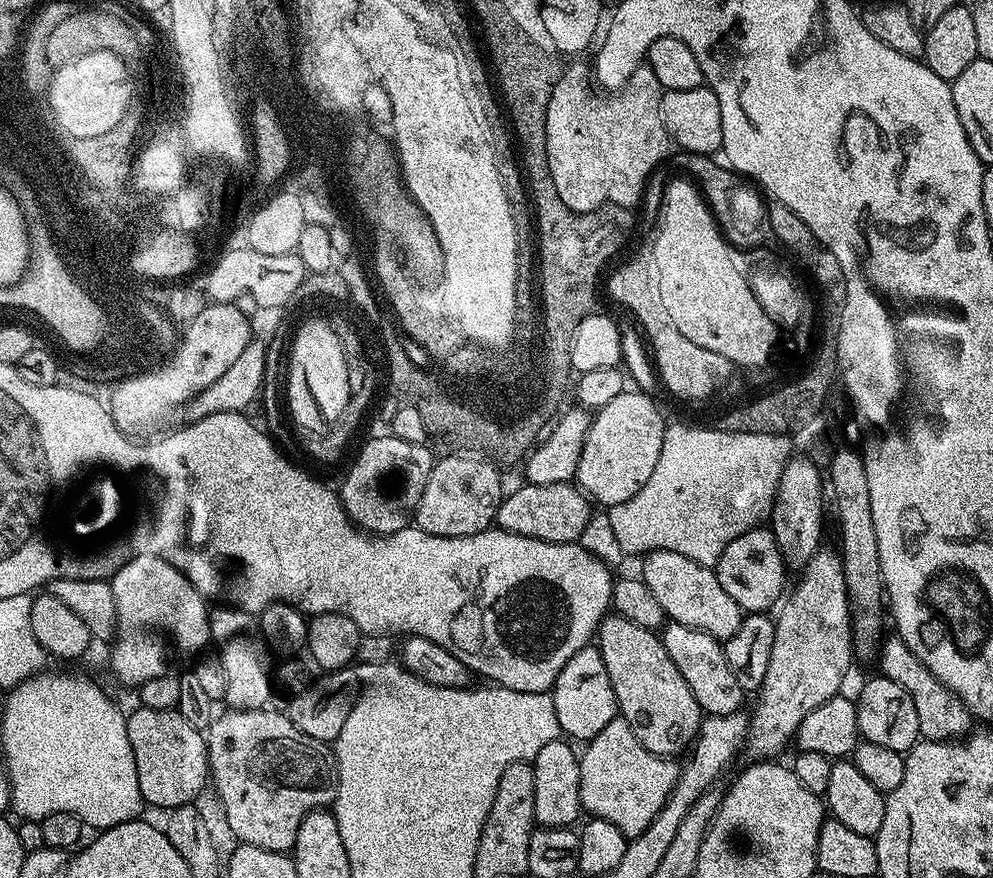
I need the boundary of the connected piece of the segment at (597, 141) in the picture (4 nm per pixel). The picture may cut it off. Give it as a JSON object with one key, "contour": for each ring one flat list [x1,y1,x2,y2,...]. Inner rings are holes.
{"contour":[[647,66,636,68,619,90,600,94,604,96,588,92,588,80,590,84,589,69,587,72,584,68,565,67,550,94,549,106,546,107,546,156,554,190,559,203,572,204,572,208,592,208,592,204,598,205,600,200,632,204,632,200,640,200,636,192,644,194,649,176,664,164,664,155,670,149,668,131,660,113,660,100,665,89,661,88,654,70]]}

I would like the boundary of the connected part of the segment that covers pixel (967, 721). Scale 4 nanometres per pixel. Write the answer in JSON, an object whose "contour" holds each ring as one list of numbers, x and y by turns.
{"contour":[[899,638,885,639,878,649,879,658,879,671,883,676,890,678,890,682,898,682,898,686,902,686,902,690,914,698,914,711,918,714,918,726,923,739,960,740,973,731,974,717,962,698,958,698,958,694,951,692,941,680,934,678,934,674,930,674,928,667,912,653,906,642]]}

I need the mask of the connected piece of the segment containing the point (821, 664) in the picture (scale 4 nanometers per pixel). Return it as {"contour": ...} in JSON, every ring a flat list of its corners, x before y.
{"contour":[[822,546,806,567,799,569,796,585,793,588,791,585,786,599,779,605,770,667,755,697,756,709,750,712,748,738,743,746,749,761,764,762,779,757,776,755,795,741,802,718,843,689,840,687,844,675,854,661,844,557,832,548]]}

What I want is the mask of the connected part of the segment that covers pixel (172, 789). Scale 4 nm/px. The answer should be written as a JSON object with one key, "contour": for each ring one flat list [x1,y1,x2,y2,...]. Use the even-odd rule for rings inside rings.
{"contour":[[136,706,131,713,127,713,128,737,130,746,134,750,134,766,138,766,138,790,142,790,142,798,147,805,163,810,171,810,199,801,200,791,204,784,209,783,210,773,208,770,208,741,205,733,200,732,182,714,175,710,150,710,143,706]]}

